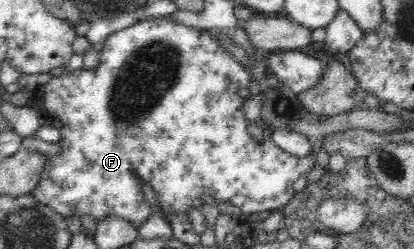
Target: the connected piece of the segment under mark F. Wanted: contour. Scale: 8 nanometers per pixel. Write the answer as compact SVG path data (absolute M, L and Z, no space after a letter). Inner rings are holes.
M166 17L149 18L149 20L141 20L137 24L133 24L125 30L114 32L104 40L103 48L99 51L99 65L93 69L79 68L75 71L62 74L57 78L52 78L42 87L38 87L33 91L34 103L39 107L35 108L39 113L43 114L46 119L57 121L59 123L59 140L56 142L59 146L58 154L48 155L44 158L42 164L43 170L39 175L39 184L31 190L29 194L39 204L48 206L53 212L61 215L63 218L81 218L81 216L89 216L95 222L109 218L109 216L118 216L123 220L131 223L133 228L139 228L139 216L135 216L135 204L131 204L131 184L139 184L142 180L145 185L151 186L164 212L171 214L189 214L191 208L201 209L203 206L202 196L211 196L218 202L231 203L237 206L243 213L265 212L266 210L276 210L285 206L285 204L294 200L293 186L303 176L307 176L309 172L313 172L316 159L313 156L307 158L299 158L291 156L284 150L281 150L267 134L263 143L257 143L249 137L247 133L247 125L244 117L243 99L237 95L241 88L250 86L251 75L247 68L241 64L237 64L231 55L217 43L213 34L207 30L195 29L186 22L177 26L174 22L169 21ZM113 202L121 202L127 208L107 208L113 206Z

